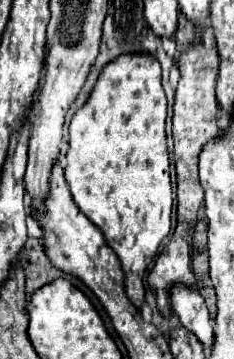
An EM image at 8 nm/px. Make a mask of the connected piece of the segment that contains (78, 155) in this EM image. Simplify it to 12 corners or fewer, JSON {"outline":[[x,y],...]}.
{"outline":[[153,56],[103,68],[69,124],[65,182],[143,278],[171,230]]}

